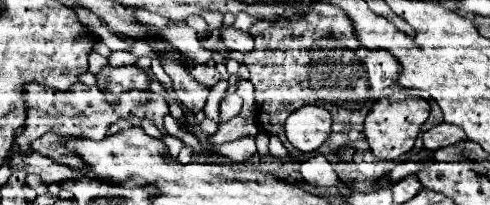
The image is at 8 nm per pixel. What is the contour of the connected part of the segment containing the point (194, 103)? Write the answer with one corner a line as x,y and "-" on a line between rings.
156,53
156,55
161,58
165,72
173,80
173,90
181,95
179,102
193,113
202,110
207,102
209,89
195,80
189,80
185,68
181,68
181,64
177,62
171,62
166,54

